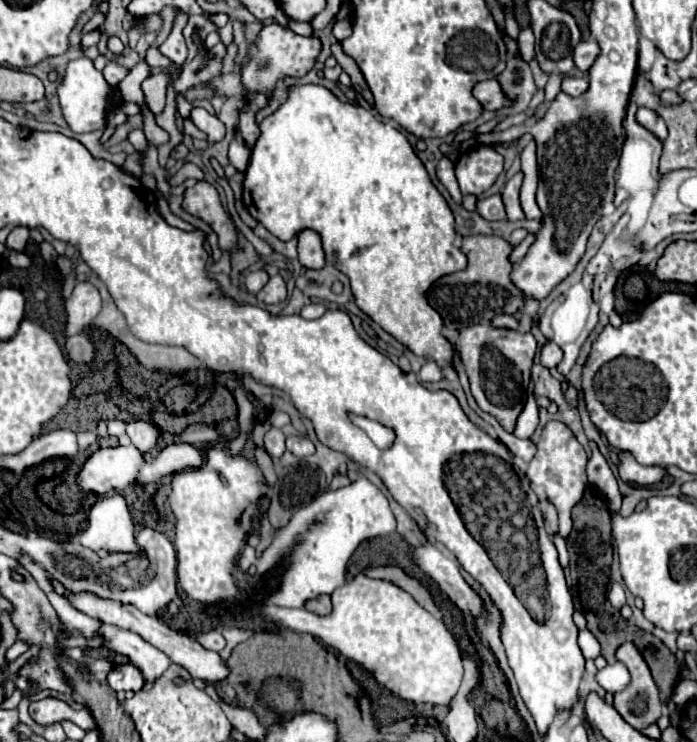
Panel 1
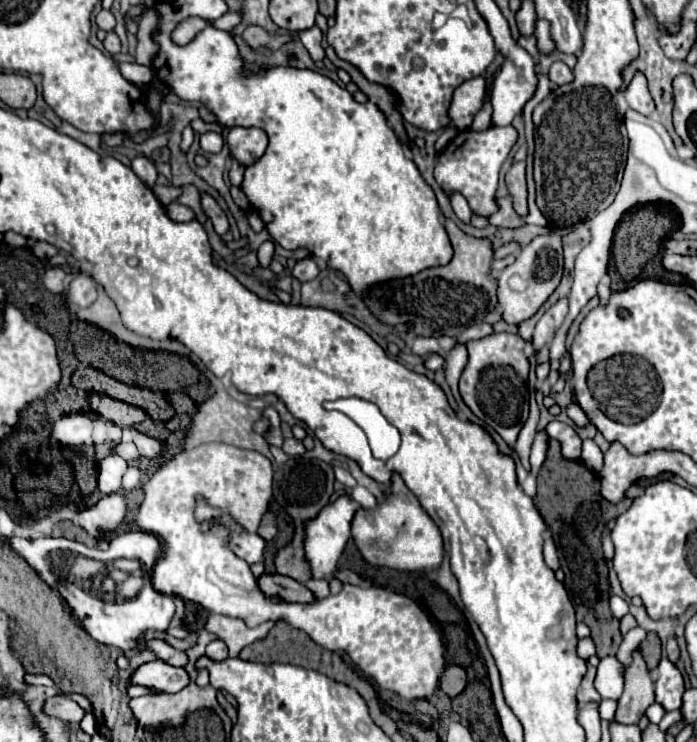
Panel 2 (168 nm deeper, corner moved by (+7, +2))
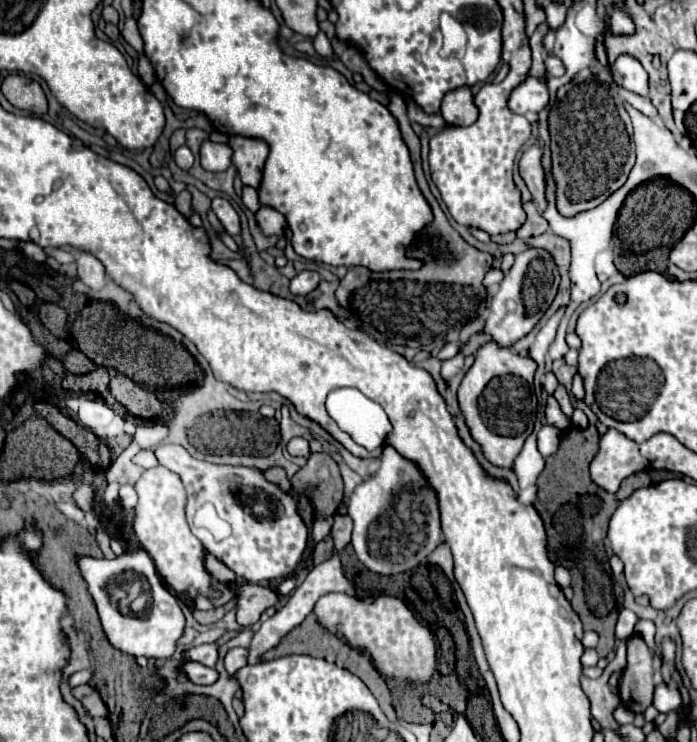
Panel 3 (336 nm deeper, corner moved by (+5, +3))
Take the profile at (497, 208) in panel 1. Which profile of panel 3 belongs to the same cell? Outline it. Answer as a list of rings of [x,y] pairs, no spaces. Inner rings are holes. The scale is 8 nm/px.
[[[523,202],[523,210],[527,214],[527,222],[517,230],[517,238],[529,238],[529,236],[539,236],[543,232],[549,230],[547,222],[543,220],[543,216],[537,212],[533,202]]]

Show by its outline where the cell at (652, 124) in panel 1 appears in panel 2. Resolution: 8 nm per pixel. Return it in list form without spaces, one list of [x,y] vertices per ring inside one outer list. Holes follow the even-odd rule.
[[[635,73],[635,77],[631,79],[631,83],[627,85],[627,89],[625,89],[625,99],[627,99],[627,103],[635,109],[635,111],[639,111],[639,113],[643,113],[643,115],[651,115],[653,111],[655,111],[655,103],[653,103],[653,99],[651,99],[651,95],[649,95],[649,89],[647,89],[647,79],[645,79],[645,75],[643,73]]]

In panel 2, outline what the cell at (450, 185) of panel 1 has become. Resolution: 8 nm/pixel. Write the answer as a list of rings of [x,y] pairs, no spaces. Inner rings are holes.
[[[459,193],[451,195],[451,207],[453,207],[455,215],[457,215],[463,223],[469,223],[469,221],[471,221],[471,209],[469,209],[469,205],[467,205],[467,201],[465,201],[463,195],[459,195]]]

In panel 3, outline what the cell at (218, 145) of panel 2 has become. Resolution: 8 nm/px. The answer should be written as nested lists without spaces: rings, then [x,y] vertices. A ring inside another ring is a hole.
[[[205,140],[201,144],[201,166],[211,172],[221,172],[231,164],[233,150],[229,144],[217,144],[211,140]]]

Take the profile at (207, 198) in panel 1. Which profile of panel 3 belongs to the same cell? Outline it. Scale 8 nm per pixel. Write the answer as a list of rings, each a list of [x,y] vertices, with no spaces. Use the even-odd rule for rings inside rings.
[[[213,198],[211,210],[213,210],[215,216],[219,218],[219,222],[221,222],[223,228],[227,230],[227,234],[231,234],[231,236],[239,234],[239,230],[241,230],[241,226],[239,226],[239,216],[237,216],[237,212],[233,210],[233,206],[231,206],[225,198]]]

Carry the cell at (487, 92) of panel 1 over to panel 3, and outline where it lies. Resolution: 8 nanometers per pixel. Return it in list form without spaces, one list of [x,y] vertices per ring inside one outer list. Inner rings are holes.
[[[461,86],[459,90],[447,92],[441,104],[441,116],[449,126],[471,126],[479,116],[471,88]]]

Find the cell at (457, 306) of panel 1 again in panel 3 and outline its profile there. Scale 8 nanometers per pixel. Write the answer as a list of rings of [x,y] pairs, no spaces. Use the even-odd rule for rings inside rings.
[[[337,38],[331,40],[335,54],[339,60],[351,70],[363,76],[363,80],[377,92],[383,92],[389,98],[389,112],[397,118],[403,140],[411,152],[413,168],[415,168],[415,178],[417,184],[427,198],[427,202],[433,208],[435,220],[419,232],[419,236],[413,240],[413,244],[407,248],[409,258],[419,258],[423,260],[423,268],[419,270],[393,270],[393,272],[371,272],[367,268],[351,268],[345,278],[341,280],[337,288],[337,300],[339,304],[353,314],[353,318],[363,326],[363,330],[375,338],[381,344],[395,346],[395,344],[407,344],[411,348],[425,348],[433,344],[437,338],[443,338],[453,330],[455,326],[469,324],[475,316],[479,306],[487,300],[487,288],[483,286],[483,276],[491,268],[491,254],[481,252],[467,244],[459,232],[449,224],[445,212],[441,210],[439,202],[431,194],[427,180],[423,176],[421,168],[421,156],[419,156],[419,138],[413,132],[409,118],[407,118],[407,104],[405,100],[397,94],[391,92],[387,86],[383,88],[383,82],[379,84],[379,76],[369,68],[361,52],[345,42],[339,42]]]

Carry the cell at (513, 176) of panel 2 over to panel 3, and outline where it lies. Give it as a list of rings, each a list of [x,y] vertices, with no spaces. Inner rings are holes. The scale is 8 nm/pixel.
[[[531,146],[519,160],[519,174],[525,180],[539,212],[545,210],[545,178],[541,168],[541,148]]]

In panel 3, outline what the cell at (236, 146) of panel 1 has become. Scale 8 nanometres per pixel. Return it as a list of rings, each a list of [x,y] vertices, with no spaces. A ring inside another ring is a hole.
[[[243,186],[243,194],[241,194],[241,200],[243,204],[251,210],[251,212],[257,212],[259,210],[259,198],[257,198],[257,190],[251,188],[251,186]]]

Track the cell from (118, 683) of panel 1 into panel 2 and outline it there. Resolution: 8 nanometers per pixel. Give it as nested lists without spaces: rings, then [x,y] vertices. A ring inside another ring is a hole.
[[[153,661],[141,665],[131,677],[131,683],[145,685],[163,693],[177,693],[189,685],[189,675],[183,667],[173,667],[165,661]]]

